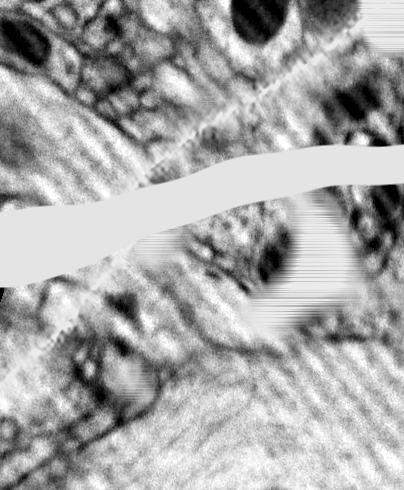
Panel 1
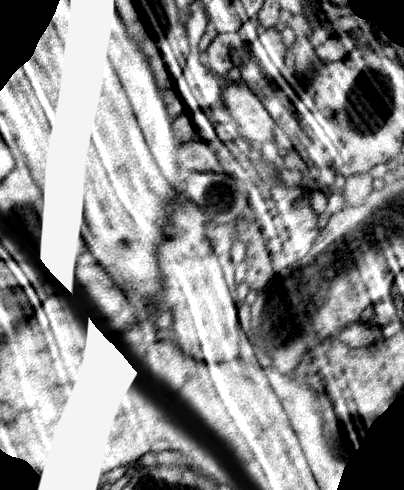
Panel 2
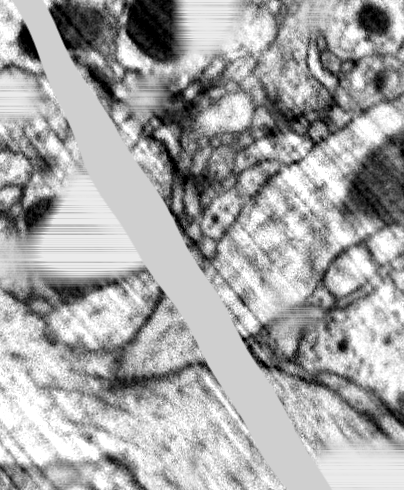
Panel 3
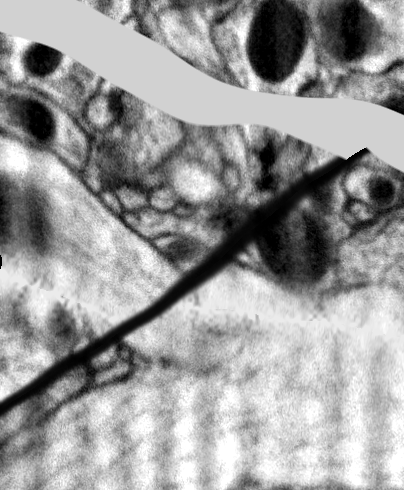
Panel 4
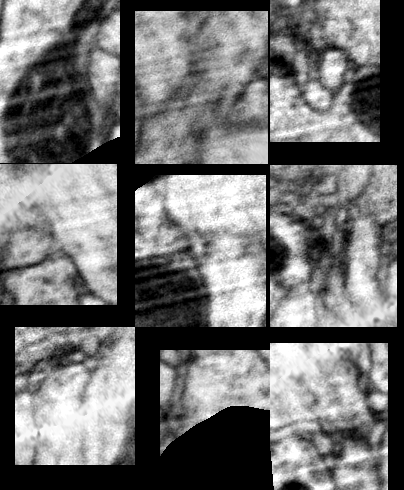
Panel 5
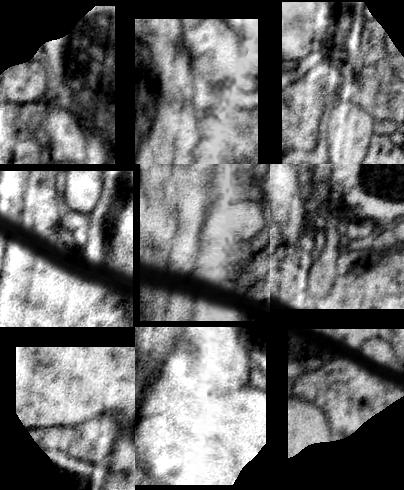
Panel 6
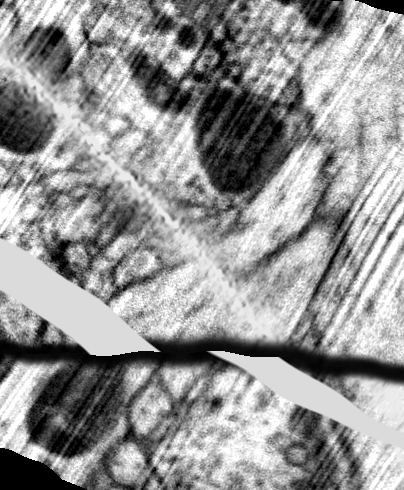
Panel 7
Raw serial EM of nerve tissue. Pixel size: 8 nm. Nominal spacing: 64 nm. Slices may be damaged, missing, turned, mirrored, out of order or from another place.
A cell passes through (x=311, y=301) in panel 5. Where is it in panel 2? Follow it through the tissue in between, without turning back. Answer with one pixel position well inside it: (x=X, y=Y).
(x=268, y=50)

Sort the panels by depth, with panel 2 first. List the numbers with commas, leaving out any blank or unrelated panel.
2, 1, 4, 7, 3, 6, 5

